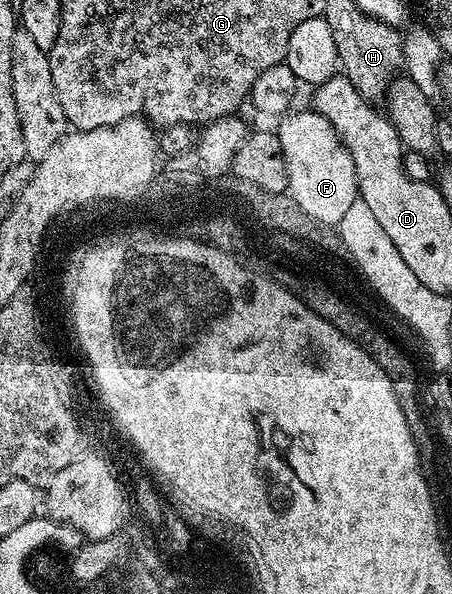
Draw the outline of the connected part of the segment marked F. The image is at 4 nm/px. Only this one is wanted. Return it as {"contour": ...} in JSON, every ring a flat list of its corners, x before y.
{"contour":[[312,110,297,111,290,111,280,117,276,125,285,152,292,158,301,156,301,168,292,166,287,170,287,175,292,177,290,190,296,192,297,200,304,205,304,212,310,215,313,221,324,226,340,225,343,214,347,214,351,204,359,198,357,167,351,154,346,152,339,134,331,126,331,122,323,118,323,114]]}

